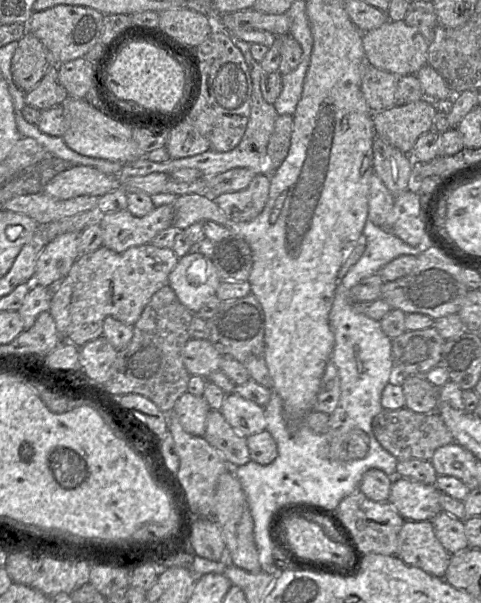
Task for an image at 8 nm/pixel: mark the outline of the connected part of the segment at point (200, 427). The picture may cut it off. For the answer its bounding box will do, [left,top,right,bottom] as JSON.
[170,392,210,437]

